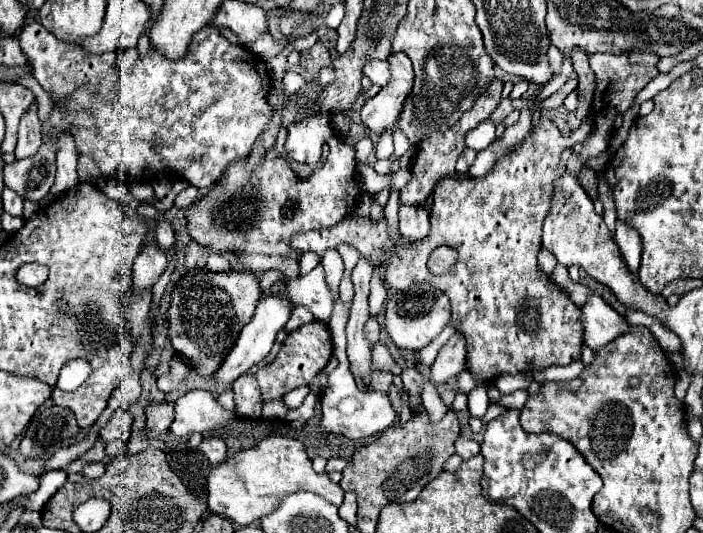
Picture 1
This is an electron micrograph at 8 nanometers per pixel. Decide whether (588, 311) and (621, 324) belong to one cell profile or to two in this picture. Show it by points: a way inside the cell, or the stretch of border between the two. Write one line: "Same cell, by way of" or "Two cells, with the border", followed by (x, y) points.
Same cell, by way of (605, 316)

